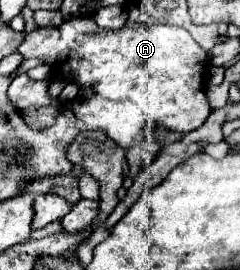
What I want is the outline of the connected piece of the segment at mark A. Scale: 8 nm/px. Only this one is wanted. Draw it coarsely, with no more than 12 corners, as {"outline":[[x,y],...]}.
{"outline":[[92,16],[26,34],[40,58],[146,122],[210,114],[208,54],[178,26]]}

